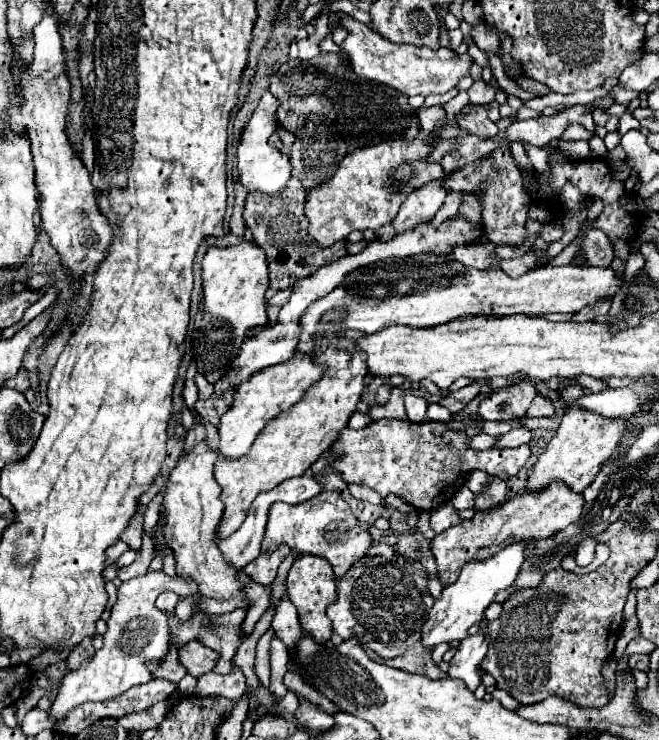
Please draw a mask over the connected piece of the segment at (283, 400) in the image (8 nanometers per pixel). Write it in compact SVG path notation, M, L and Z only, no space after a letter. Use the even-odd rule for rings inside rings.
M298 353L282 363L282 365L272 365L256 375L252 375L250 381L242 383L240 387L236 387L236 399L232 403L232 407L220 417L220 425L218 425L218 433L220 433L220 451L226 457L240 457L246 455L248 449L252 447L258 431L264 429L266 421L276 417L280 411L292 407L294 403L298 403L302 399L302 395L306 393L306 389L316 383L324 373L324 367L320 363L316 363L312 359L312 355L306 353Z

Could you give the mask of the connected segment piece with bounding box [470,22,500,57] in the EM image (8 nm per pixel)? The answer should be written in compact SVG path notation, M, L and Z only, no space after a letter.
M483 22L479 23L476 27L472 27L470 34L476 45L484 53L490 53L490 55L500 57L500 40L493 31L485 27Z

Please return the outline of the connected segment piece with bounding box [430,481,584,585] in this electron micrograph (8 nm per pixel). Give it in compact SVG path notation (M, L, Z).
M552 481L540 491L524 491L522 495L508 499L498 507L492 507L488 511L476 511L472 519L446 529L430 543L430 549L438 563L438 577L442 585L454 583L460 567L468 559L488 559L488 555L494 555L496 551L500 551L500 547L512 543L512 539L524 539L524 535L550 535L552 531L560 531L570 523L576 523L582 515L582 507L582 493L564 487L562 481Z

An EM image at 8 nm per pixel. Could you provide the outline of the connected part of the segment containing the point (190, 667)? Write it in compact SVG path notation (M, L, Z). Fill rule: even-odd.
M198 639L188 641L184 645L184 649L180 649L178 655L180 655L180 661L186 667L186 671L194 677L210 673L220 659L220 655L216 655L216 651L212 651L210 647L204 647Z

